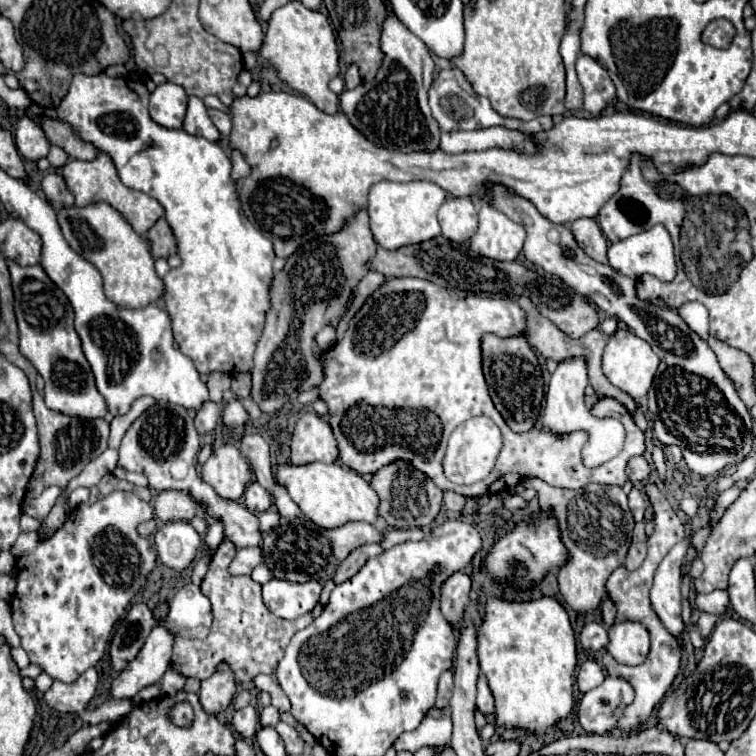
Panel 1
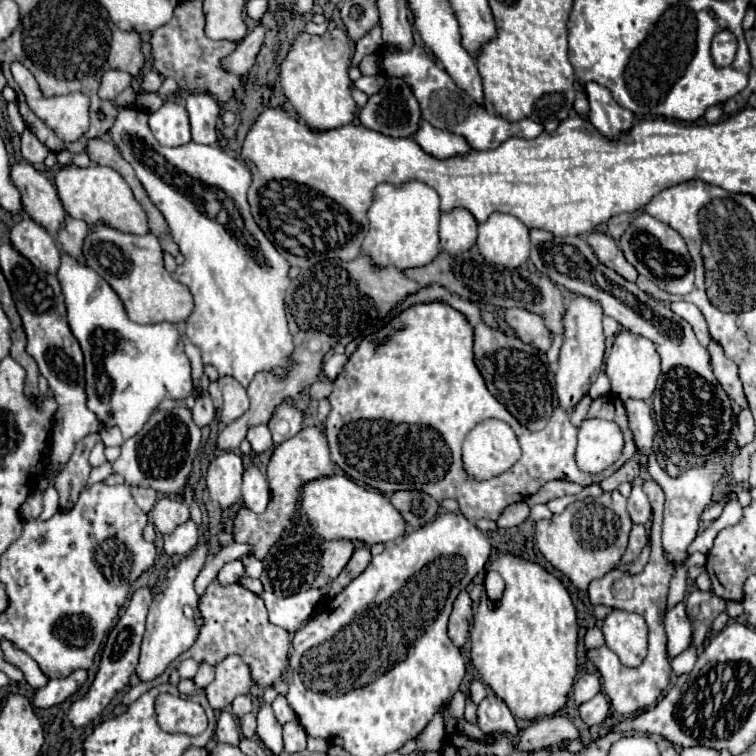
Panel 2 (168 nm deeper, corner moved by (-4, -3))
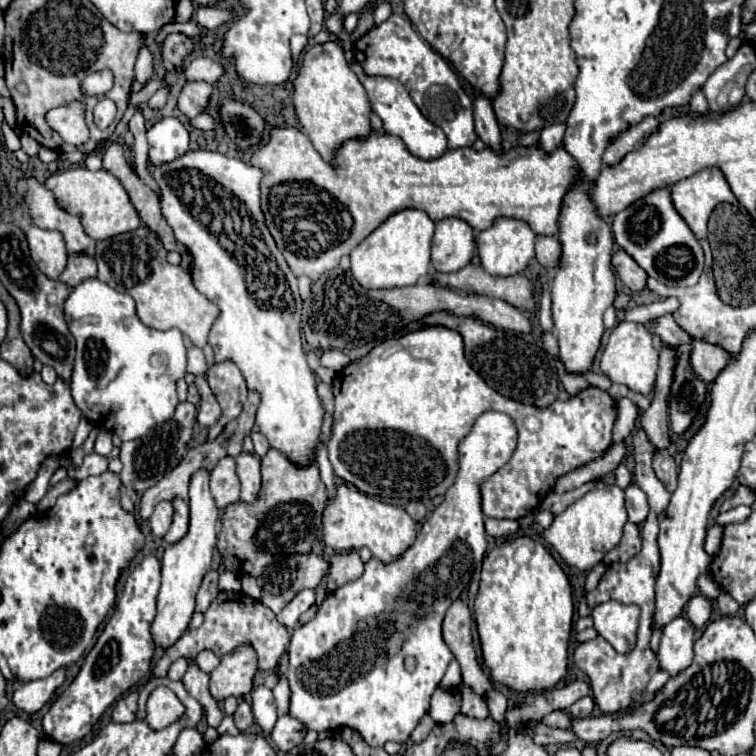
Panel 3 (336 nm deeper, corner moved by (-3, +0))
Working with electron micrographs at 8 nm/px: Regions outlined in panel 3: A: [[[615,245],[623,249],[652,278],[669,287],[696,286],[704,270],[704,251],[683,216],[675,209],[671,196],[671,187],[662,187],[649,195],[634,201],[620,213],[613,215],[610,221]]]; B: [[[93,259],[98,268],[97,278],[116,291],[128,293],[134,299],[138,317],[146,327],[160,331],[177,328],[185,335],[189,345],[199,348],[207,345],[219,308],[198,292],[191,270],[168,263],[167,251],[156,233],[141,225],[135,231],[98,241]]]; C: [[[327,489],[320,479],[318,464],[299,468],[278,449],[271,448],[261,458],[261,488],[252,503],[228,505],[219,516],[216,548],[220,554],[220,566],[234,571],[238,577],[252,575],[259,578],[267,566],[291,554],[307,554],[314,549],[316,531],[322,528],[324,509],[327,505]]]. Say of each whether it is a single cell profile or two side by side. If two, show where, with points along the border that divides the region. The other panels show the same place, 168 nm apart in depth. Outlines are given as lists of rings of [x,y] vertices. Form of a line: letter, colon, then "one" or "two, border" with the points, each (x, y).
A: one
B: one
C: one

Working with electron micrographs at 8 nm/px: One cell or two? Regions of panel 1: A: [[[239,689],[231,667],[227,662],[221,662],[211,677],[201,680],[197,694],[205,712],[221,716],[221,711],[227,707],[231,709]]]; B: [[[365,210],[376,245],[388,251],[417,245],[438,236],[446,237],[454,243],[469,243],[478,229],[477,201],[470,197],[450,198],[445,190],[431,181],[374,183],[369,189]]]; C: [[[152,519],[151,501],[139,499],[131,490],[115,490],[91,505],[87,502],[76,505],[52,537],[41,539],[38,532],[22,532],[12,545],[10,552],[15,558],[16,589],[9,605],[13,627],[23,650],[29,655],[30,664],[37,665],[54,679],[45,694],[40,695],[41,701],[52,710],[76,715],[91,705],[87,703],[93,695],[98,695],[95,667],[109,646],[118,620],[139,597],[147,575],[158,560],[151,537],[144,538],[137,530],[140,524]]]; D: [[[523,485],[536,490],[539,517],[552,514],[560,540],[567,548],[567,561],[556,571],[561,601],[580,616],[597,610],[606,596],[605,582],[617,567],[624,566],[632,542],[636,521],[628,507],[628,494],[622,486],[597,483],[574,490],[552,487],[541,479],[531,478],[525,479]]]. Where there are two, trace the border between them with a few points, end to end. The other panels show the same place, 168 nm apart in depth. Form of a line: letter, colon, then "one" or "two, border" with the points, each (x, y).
A: one
B: two, border (448, 196), (437, 211), (437, 222), (442, 235)
C: two, border (94, 668), (90, 666), (70, 682), (54, 680)
D: one

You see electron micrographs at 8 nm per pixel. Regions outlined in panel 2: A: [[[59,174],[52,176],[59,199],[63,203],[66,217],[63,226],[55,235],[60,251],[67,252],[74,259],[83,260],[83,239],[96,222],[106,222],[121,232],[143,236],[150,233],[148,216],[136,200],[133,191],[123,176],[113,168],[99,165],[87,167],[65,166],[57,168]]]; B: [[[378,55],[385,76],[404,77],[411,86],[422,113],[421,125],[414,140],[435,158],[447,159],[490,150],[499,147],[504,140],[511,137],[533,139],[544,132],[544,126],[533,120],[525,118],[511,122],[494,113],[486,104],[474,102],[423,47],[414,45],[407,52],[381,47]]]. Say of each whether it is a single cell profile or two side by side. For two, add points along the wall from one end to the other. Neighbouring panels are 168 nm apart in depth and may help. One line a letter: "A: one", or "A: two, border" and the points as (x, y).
A: two, border (66, 213), (80, 218), (89, 227)
B: two, border (422, 120), (428, 121), (440, 129), (448, 130), (453, 134), (460, 134), (475, 150)

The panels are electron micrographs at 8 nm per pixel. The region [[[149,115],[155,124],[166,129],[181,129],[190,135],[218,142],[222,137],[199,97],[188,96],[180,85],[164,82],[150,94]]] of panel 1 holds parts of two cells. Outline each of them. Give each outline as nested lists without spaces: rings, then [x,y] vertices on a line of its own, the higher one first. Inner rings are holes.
[[[164,82],[150,94],[148,110],[152,121],[166,129],[181,129],[188,106],[188,95],[180,85]]]
[[[188,96],[188,106],[182,128],[190,135],[205,137],[212,142],[221,141],[222,137],[207,113],[208,110],[202,99]]]

